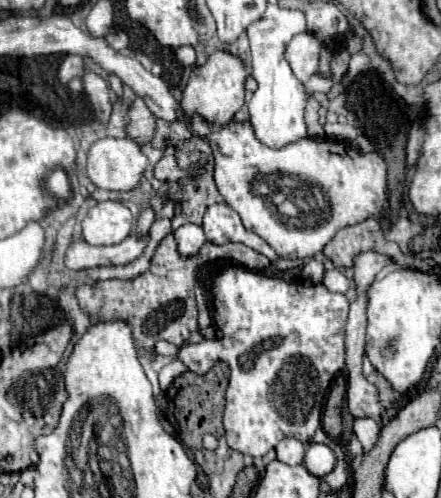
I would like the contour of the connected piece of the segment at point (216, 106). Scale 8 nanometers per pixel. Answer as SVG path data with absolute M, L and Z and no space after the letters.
M214 52L204 66L192 70L190 80L182 92L182 108L188 116L198 112L204 120L214 124L228 124L244 104L244 82L252 76L252 66L230 52Z

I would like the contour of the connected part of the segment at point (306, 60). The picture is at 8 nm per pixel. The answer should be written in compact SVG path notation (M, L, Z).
M298 34L294 40L290 40L286 48L286 60L298 80L306 82L310 76L320 74L320 50L322 42L310 34Z

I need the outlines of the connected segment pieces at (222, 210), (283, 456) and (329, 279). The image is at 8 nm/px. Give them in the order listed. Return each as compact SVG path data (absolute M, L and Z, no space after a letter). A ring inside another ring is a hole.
M214 204L206 210L204 214L204 224L202 224L208 242L214 244L226 244L226 242L242 242L246 246L264 254L270 262L278 260L278 254L270 248L260 236L256 236L254 232L248 232L242 222L240 216L228 206L228 204Z
M284 438L278 442L276 446L276 454L278 454L278 460L288 464L288 466L296 466L296 464L302 464L304 462L304 444L296 438Z
M328 270L328 272L324 274L322 284L324 284L330 292L340 292L340 294L344 294L344 292L350 288L350 280L348 280L342 272L338 272L338 270Z

